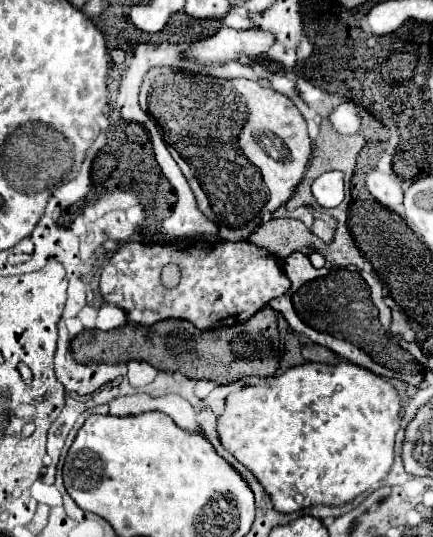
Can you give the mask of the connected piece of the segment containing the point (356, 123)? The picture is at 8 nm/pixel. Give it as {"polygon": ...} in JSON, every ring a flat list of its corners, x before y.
{"polygon":[[352,102,340,104,332,114,330,114,330,122,334,124,334,128,342,134,354,134,360,128,360,120,356,114,356,106]]}

